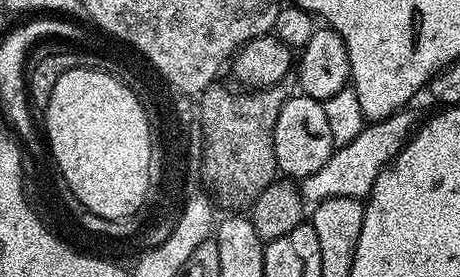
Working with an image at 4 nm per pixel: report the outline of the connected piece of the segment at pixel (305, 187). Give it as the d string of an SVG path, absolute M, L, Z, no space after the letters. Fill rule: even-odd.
M390 114L388 118L380 118L364 125L363 130L354 140L349 140L349 144L338 147L331 153L329 160L325 160L325 164L317 168L317 172L313 172L298 183L304 203L318 204L337 196L366 199L380 170L394 162L396 154L402 150L408 140L409 135L401 126L403 120L396 114Z

